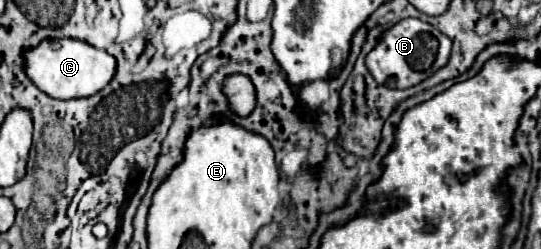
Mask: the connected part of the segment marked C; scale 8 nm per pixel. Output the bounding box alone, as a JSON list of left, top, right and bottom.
[23,38,115,100]

